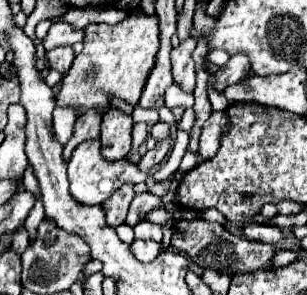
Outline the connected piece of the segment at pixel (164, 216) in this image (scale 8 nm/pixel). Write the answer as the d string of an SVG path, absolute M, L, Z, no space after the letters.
M156 208L156 210L150 210L150 212L146 214L146 220L156 222L156 224L164 224L164 222L170 220L170 224L172 224L172 222L174 222L174 216L170 216L164 208Z

